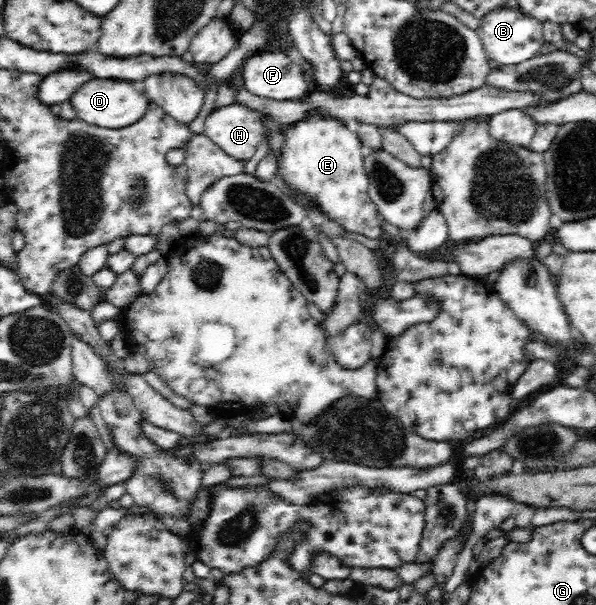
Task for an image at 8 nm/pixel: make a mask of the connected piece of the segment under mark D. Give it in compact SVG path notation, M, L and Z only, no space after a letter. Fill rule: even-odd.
M100 78L83 82L68 100L71 108L75 109L77 119L87 122L88 125L109 129L122 129L143 118L150 101L136 82Z

